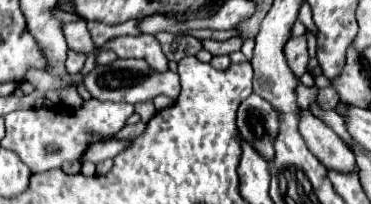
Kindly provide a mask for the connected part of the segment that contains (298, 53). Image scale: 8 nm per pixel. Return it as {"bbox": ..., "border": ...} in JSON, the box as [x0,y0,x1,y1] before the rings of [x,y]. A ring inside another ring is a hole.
{"bbox":[286,34,308,78],"border":[[[306,34],[292,38],[286,44],[286,60],[288,66],[292,68],[292,72],[300,78],[306,72],[306,64],[308,64],[308,42],[306,42]]]}

